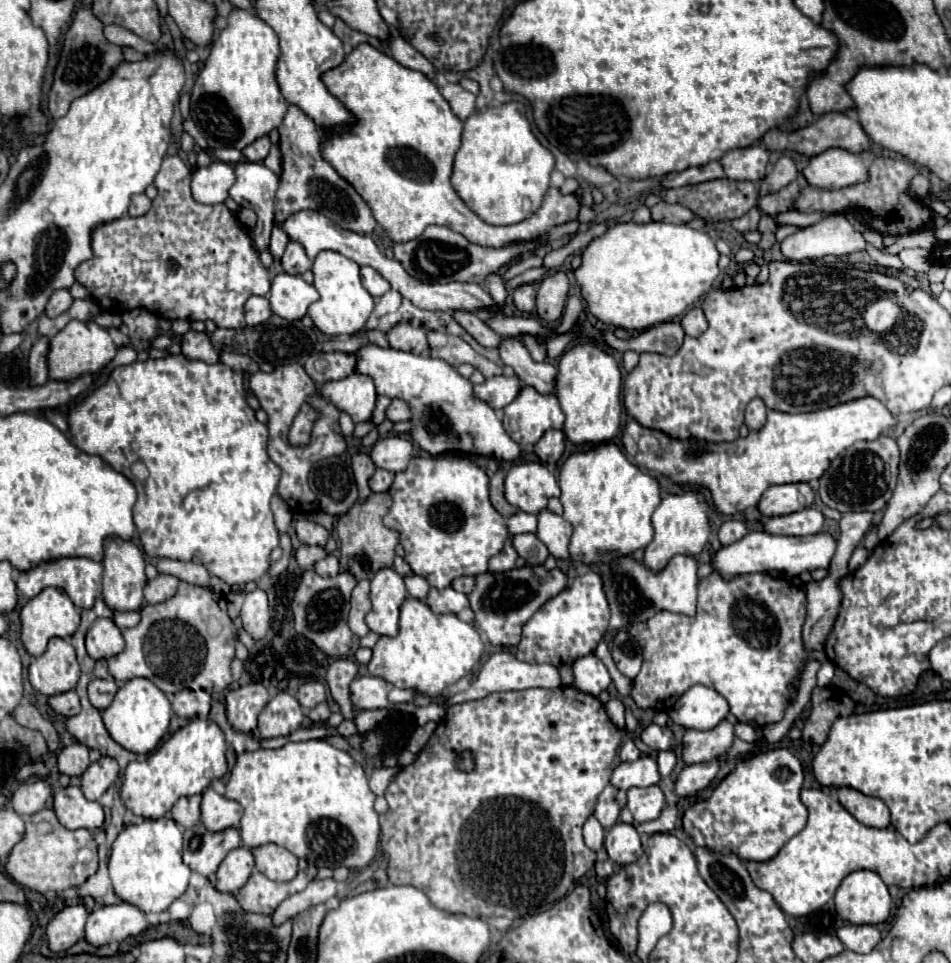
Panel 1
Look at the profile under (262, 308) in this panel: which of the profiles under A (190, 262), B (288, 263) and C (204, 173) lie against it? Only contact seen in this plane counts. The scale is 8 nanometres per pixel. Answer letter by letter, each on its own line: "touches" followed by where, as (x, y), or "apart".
A: touches (245, 303)
B: apart
C: apart

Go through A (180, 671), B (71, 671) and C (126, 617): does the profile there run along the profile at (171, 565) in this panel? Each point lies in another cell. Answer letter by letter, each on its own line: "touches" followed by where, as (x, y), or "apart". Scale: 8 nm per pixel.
A: touches (193, 583)
B: apart
C: apart

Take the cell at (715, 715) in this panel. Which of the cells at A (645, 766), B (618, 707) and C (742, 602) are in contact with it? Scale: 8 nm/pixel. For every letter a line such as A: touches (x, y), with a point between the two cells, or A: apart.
A: apart
B: apart
C: touches (705, 686)

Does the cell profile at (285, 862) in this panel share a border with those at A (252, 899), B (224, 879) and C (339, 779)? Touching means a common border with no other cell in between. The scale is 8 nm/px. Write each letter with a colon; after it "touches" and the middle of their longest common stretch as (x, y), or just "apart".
A: touches (277, 880)
B: touches (254, 859)
C: touches (279, 846)

